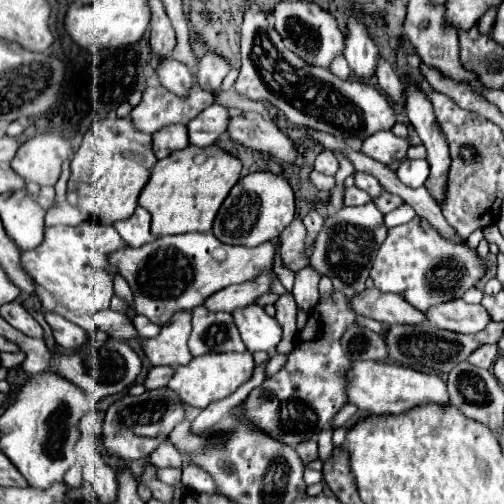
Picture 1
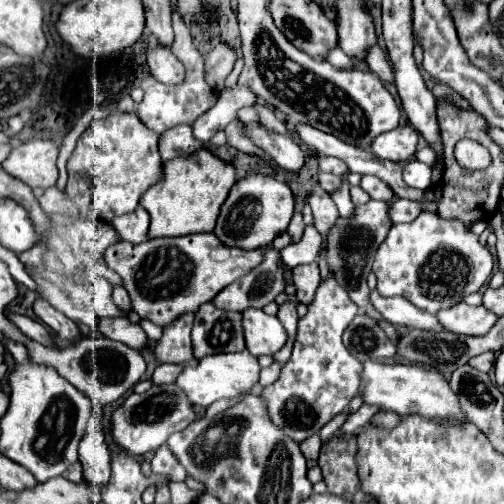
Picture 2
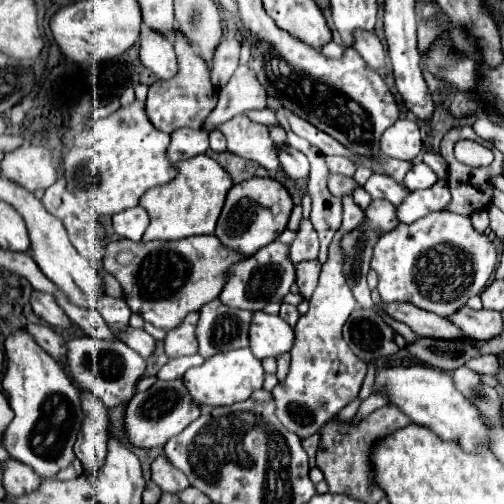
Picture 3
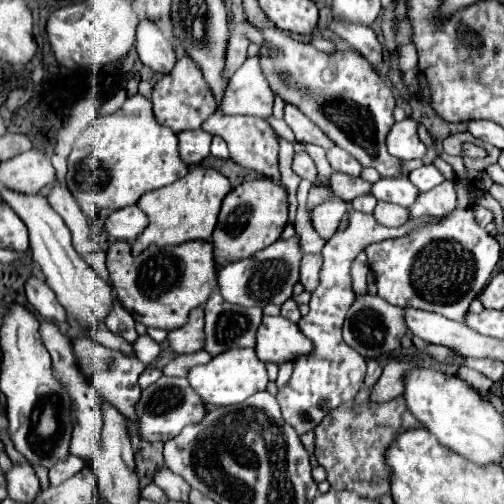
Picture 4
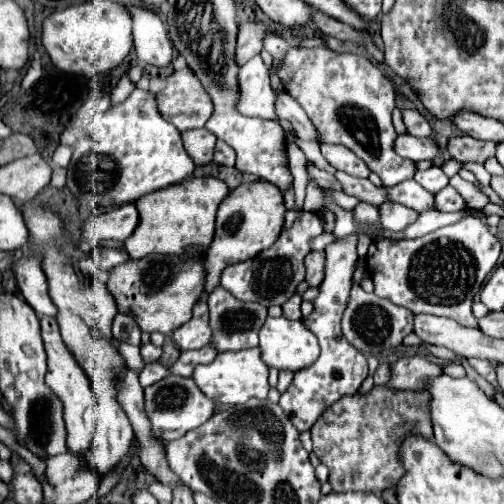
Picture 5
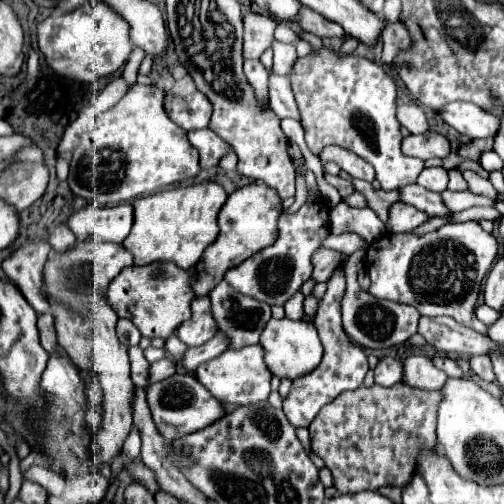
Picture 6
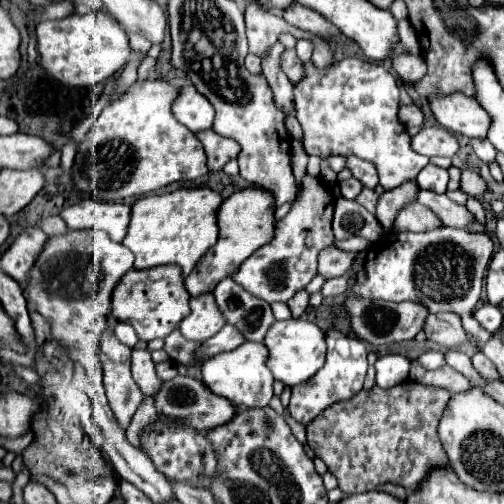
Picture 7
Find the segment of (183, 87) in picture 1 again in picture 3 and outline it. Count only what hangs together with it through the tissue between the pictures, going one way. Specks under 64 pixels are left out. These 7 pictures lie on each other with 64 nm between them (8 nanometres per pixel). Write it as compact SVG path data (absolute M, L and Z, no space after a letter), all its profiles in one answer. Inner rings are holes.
M152 30L140 36L140 60L158 80L170 80L178 72L172 42Z

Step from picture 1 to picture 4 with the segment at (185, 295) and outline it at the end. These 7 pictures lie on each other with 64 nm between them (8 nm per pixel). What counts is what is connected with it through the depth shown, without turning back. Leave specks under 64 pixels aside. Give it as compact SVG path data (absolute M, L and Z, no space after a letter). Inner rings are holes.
M192 240L192 244L178 244L176 248L146 248L140 254L132 254L132 246L128 242L114 242L110 244L106 252L106 268L110 272L110 280L114 282L114 288L118 290L120 302L132 312L134 320L140 318L140 322L148 328L162 328L162 330L176 330L188 320L188 312L192 308L198 308L208 302L208 296L212 296L214 290L218 290L218 272L220 264L214 256L212 242L204 244L204 240Z

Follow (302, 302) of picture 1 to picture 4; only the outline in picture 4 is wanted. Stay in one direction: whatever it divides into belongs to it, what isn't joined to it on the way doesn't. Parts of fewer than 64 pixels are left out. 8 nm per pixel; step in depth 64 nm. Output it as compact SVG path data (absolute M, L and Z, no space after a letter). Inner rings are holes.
M306 254L300 262L300 284L306 292L314 292L318 286L318 272L322 266L320 254Z

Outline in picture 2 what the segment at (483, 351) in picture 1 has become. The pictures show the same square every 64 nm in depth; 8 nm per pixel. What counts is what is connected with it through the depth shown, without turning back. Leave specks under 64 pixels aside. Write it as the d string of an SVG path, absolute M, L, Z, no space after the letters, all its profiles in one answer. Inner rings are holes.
M484 352L482 356L474 356L468 364L478 368L480 372L490 372L494 368L494 362L496 362L496 354L494 352Z

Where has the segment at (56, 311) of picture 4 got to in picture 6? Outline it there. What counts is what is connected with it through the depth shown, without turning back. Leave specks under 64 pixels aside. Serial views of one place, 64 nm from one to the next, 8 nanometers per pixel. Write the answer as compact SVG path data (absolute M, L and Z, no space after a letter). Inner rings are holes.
M32 240L26 242L2 264L6 276L18 286L18 290L24 294L28 304L38 314L50 310L48 298L44 294L44 274L42 274L42 268L48 260L48 252L50 252L48 242Z

